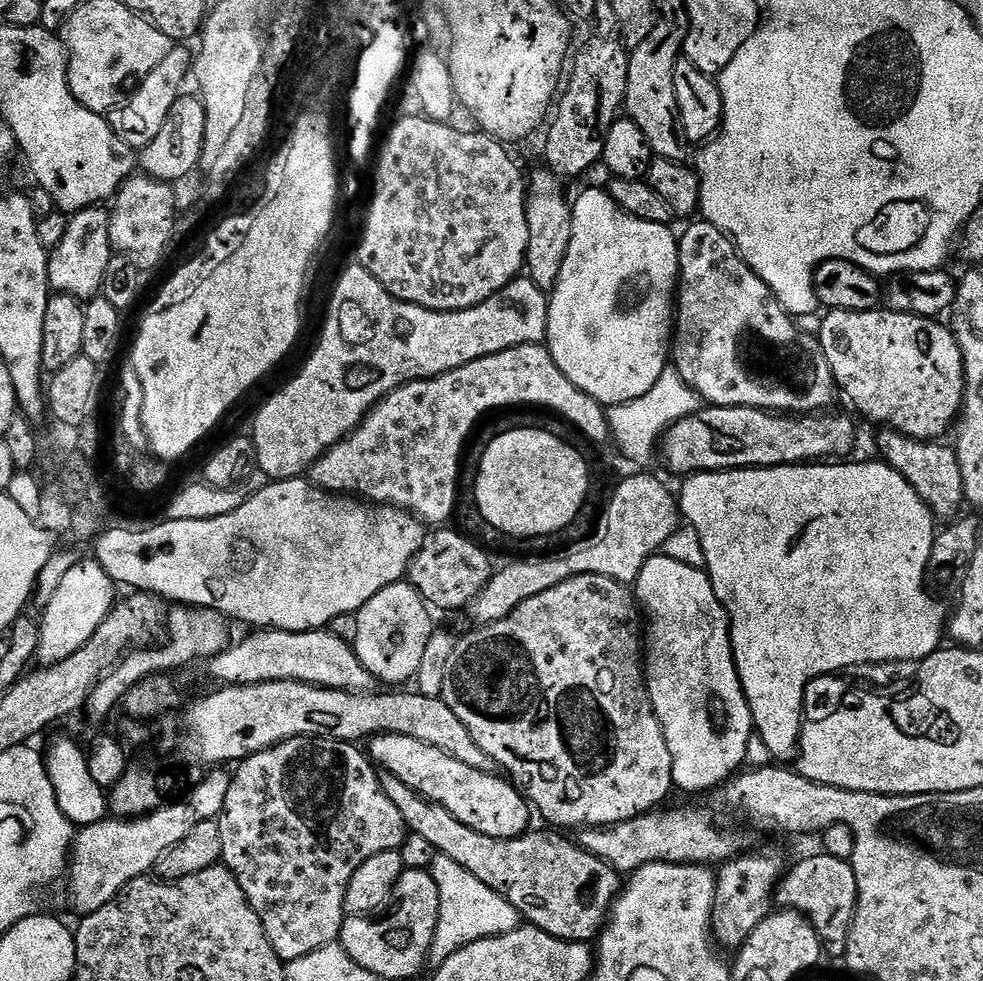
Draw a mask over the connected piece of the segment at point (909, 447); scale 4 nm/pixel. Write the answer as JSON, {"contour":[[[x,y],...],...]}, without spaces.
{"contour":[[[881,427],[876,436],[876,444],[880,447],[883,463],[888,464],[926,502],[933,517],[940,522],[951,522],[961,515],[960,507],[965,507],[964,487],[962,486],[962,470],[958,466],[955,447],[944,445],[944,442],[915,440],[896,432],[893,428]]]}

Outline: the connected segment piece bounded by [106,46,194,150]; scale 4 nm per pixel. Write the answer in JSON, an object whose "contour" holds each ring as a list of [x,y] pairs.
{"contour":[[[173,46],[166,54],[166,58],[162,58],[162,62],[158,62],[158,66],[154,66],[154,70],[150,70],[150,74],[146,74],[146,78],[137,83],[134,91],[129,95],[133,96],[129,98],[128,105],[126,100],[119,110],[107,113],[106,119],[108,125],[112,127],[112,133],[129,148],[139,150],[139,148],[148,148],[151,144],[153,147],[159,141],[162,126],[166,126],[166,118],[174,102],[179,100],[185,91],[184,83],[187,80],[189,83],[190,73],[194,68],[193,53],[191,51],[188,53],[184,48],[187,47]]]}

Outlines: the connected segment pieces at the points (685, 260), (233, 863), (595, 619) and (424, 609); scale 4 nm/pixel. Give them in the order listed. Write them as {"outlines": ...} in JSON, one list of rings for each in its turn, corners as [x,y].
{"outlines":[[[[700,222],[692,224],[685,230],[684,236],[679,237],[680,245],[680,283],[678,285],[678,303],[674,308],[674,339],[670,349],[670,360],[674,365],[676,373],[700,396],[701,401],[718,408],[762,408],[773,414],[820,414],[832,404],[832,399],[838,396],[836,379],[832,377],[830,366],[826,362],[826,354],[822,350],[819,339],[810,333],[804,333],[799,329],[795,319],[781,306],[779,299],[772,293],[772,288],[766,286],[762,278],[742,257],[732,237],[722,230],[718,230],[716,224]]],[[[299,736],[246,757],[235,765],[236,772],[231,773],[230,794],[226,794],[224,808],[218,817],[222,830],[222,863],[225,868],[232,871],[234,878],[238,878],[238,886],[242,886],[242,894],[246,894],[254,914],[258,914],[262,922],[262,930],[266,930],[266,938],[270,938],[270,946],[274,946],[278,958],[285,962],[297,960],[314,950],[339,941],[340,931],[346,919],[344,914],[346,886],[350,886],[350,878],[354,878],[354,870],[358,870],[358,866],[362,866],[366,858],[374,858],[374,854],[382,854],[386,850],[397,850],[404,842],[406,829],[402,822],[402,814],[398,814],[394,802],[386,798],[380,785],[376,765],[361,749],[360,753],[356,748],[359,747],[347,740]]],[[[582,574],[570,578],[566,582],[562,582],[558,586],[554,586],[550,590],[546,590],[542,594],[538,594],[534,598],[530,598],[526,602],[522,602],[511,612],[506,618],[502,618],[493,624],[486,624],[477,627],[476,632],[472,632],[469,636],[460,636],[456,641],[456,649],[454,654],[450,654],[450,662],[446,666],[446,682],[444,683],[444,691],[442,698],[446,702],[446,706],[450,706],[450,710],[454,710],[454,714],[458,714],[458,719],[462,721],[462,726],[466,726],[466,730],[470,730],[470,738],[474,738],[474,742],[478,742],[478,746],[482,746],[482,750],[486,750],[486,754],[490,754],[490,758],[494,758],[497,769],[505,768],[507,779],[520,789],[521,793],[526,797],[529,805],[533,809],[536,808],[549,820],[552,824],[557,824],[557,829],[568,830],[564,828],[606,828],[609,824],[617,824],[618,822],[626,822],[635,816],[642,816],[645,812],[651,812],[659,809],[660,804],[667,798],[671,792],[674,792],[672,782],[672,763],[670,762],[670,746],[666,746],[666,734],[662,734],[662,726],[658,722],[658,718],[654,714],[654,706],[650,702],[650,694],[648,693],[648,684],[644,680],[644,666],[642,663],[642,612],[638,607],[638,601],[634,595],[633,589],[627,584],[619,584],[614,578],[606,578],[598,574]]],[[[407,582],[386,586],[355,613],[358,622],[358,634],[354,641],[356,657],[381,685],[404,686],[407,680],[409,683],[415,677],[426,642],[430,642],[434,631],[431,614],[429,605]]]]}

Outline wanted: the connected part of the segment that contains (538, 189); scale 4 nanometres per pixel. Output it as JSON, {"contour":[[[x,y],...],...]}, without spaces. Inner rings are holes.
{"contour":[[[540,166],[526,188],[526,207],[528,210],[528,225],[530,226],[530,246],[526,250],[527,279],[533,280],[543,292],[551,293],[558,282],[558,274],[562,274],[562,262],[566,262],[566,250],[570,246],[570,234],[572,233],[572,204],[564,197],[564,188],[561,177],[549,172],[547,167]]]}

